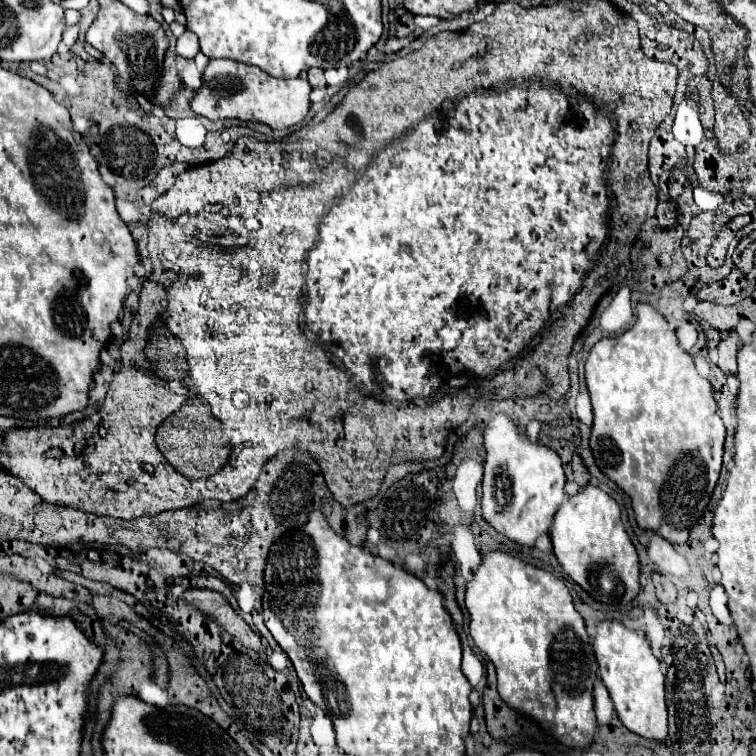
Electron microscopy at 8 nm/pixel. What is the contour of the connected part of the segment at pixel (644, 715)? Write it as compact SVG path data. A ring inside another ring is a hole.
M604 621L596 637L592 641L594 655L598 661L598 675L604 681L616 713L620 721L634 733L664 741L668 735L668 713L666 713L666 699L664 699L664 673L660 669L660 661L654 657L650 643L646 637L638 635L634 629L616 623L616 621Z

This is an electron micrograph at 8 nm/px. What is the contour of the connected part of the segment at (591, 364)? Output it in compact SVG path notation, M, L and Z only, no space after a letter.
M638 303L636 305L638 317L632 329L624 331L622 335L612 335L612 337L602 337L588 353L586 359L586 385L590 391L590 399L592 399L592 407L594 407L594 425L592 425L592 437L590 437L590 447L592 453L596 457L598 467L612 479L616 481L632 499L632 507L636 513L636 521L642 529L652 529L656 533L660 533L664 539L668 539L670 543L684 543L688 539L688 531L692 529L692 525L700 519L702 511L706 509L710 495L714 491L714 485L718 481L720 475L720 467L722 467L722 445L724 445L724 437L726 437L726 429L724 423L720 419L720 415L716 413L716 401L714 401L714 393L710 387L710 381L700 377L698 371L694 369L694 361L692 355L688 351L684 351L678 345L678 337L676 331L672 331L668 327L668 321L650 305L650 303Z

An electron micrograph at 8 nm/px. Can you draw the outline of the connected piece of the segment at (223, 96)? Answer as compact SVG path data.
M212 59L202 75L202 87L190 101L192 111L204 115L212 121L216 119L240 119L240 121L260 121L272 129L282 129L300 123L310 109L308 79L278 79L270 77L258 67L244 65L232 59Z

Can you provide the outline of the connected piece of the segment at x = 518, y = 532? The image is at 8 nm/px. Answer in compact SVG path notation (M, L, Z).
M498 413L484 427L484 479L482 479L482 515L502 535L522 543L534 545L538 535L548 533L552 517L564 501L564 467L560 455L522 433L512 417Z

